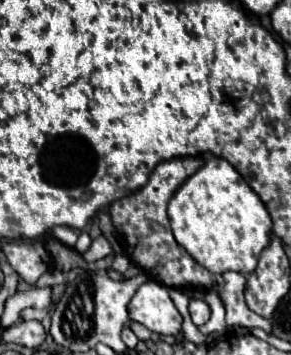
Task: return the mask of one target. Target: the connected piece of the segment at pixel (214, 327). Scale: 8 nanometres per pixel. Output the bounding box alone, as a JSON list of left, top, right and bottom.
[199,293,227,335]

